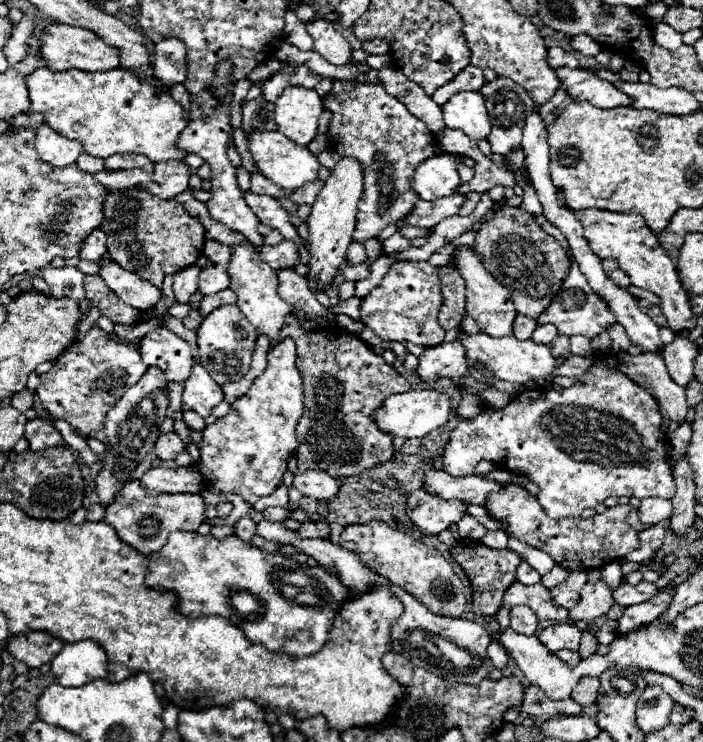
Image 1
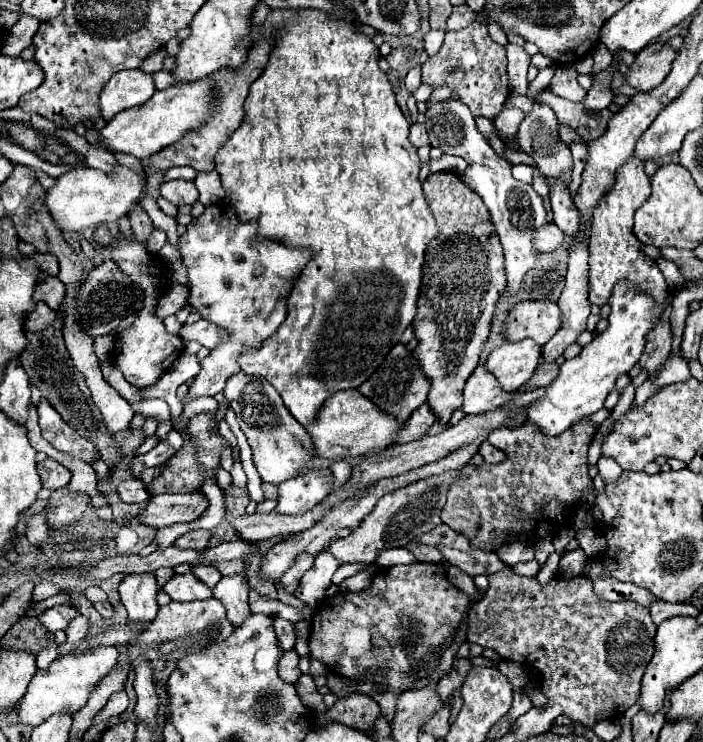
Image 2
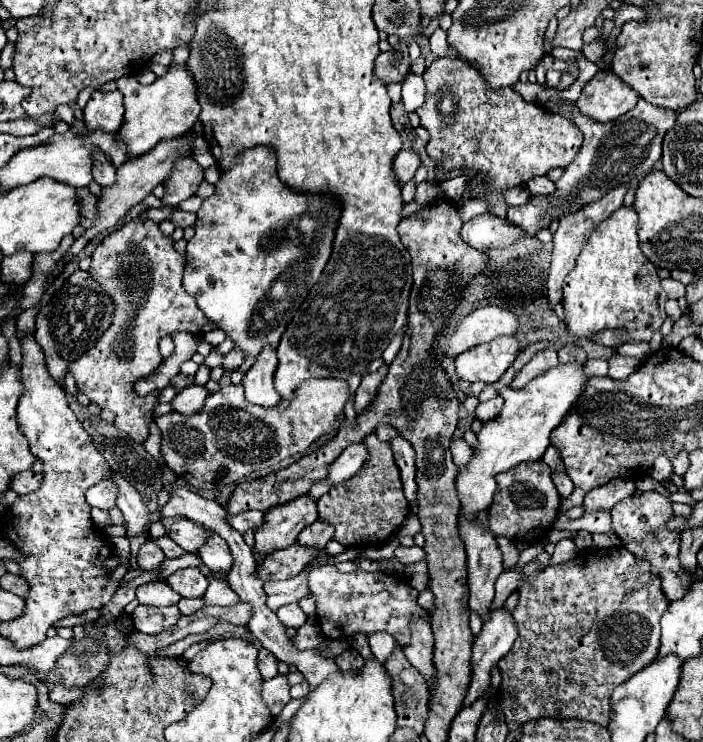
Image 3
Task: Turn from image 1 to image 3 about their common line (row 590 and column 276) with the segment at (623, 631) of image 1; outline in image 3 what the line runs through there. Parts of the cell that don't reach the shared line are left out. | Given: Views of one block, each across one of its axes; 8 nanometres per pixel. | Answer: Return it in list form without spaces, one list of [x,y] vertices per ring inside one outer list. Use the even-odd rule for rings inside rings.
[[[260,648],[260,654],[258,654],[258,668],[260,668],[264,680],[270,680],[272,676],[278,674],[278,666],[276,666],[276,664],[278,664],[278,660],[274,658],[274,654],[272,654],[270,650]]]

